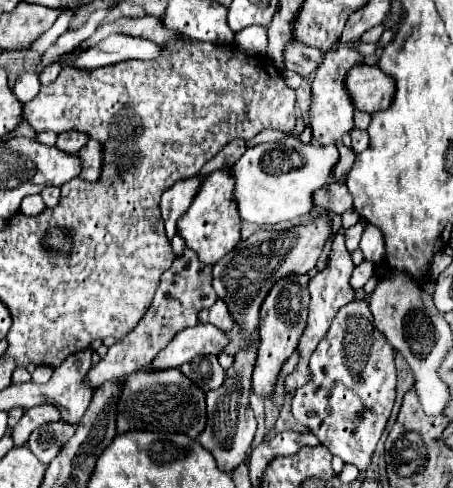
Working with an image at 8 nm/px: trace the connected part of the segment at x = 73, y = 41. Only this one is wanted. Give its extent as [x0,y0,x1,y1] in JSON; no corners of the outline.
[36,25,92,71]

